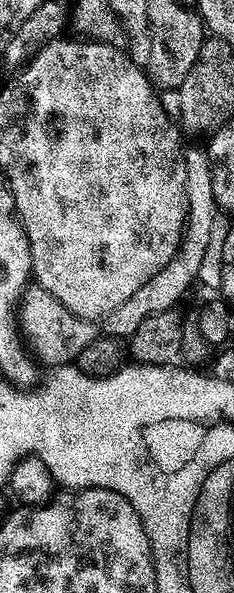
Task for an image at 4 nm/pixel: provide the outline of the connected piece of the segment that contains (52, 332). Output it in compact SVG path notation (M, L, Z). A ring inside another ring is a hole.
M203 147L192 148L189 152L183 153L183 158L186 170L188 218L180 245L176 247L175 258L166 266L162 266L162 270L158 270L158 274L154 274L154 278L150 278L146 286L134 290L134 294L130 294L130 298L126 298L122 306L114 309L109 316L103 317L104 328L99 328L101 326L99 323L78 318L48 292L35 290L36 292L30 293L29 291L19 305L18 324L22 332L24 327L23 335L26 337L27 347L30 352L32 347L31 355L37 361L40 359L44 364L52 364L48 366L71 365L78 358L78 354L82 354L82 350L86 350L86 346L97 340L102 332L105 336L131 338L146 318L176 308L180 304L179 300L191 290L192 284L194 286L197 283L196 274L206 246L209 245L210 230L213 229L214 222L218 218L218 209L214 202L214 192L210 190L210 162L207 151Z

